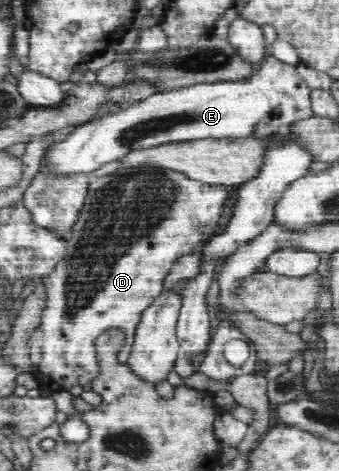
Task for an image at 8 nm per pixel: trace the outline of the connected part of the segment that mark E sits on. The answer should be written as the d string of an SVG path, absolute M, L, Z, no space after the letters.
M274 55L265 58L250 78L244 80L200 83L180 87L170 91L158 92L132 106L108 113L84 125L76 127L71 133L49 146L48 154L42 157L40 174L49 177L65 177L66 174L87 174L98 170L108 162L121 160L133 150L142 150L168 144L199 140L202 138L262 138L274 134L281 126L298 122L314 116L311 107L311 88L304 82L295 66L280 62Z

